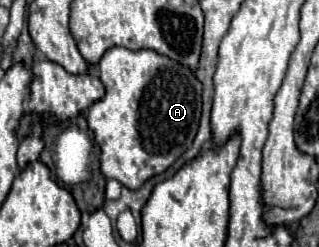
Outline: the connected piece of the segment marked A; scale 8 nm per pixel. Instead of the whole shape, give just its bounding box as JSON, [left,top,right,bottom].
[87,46,201,190]

